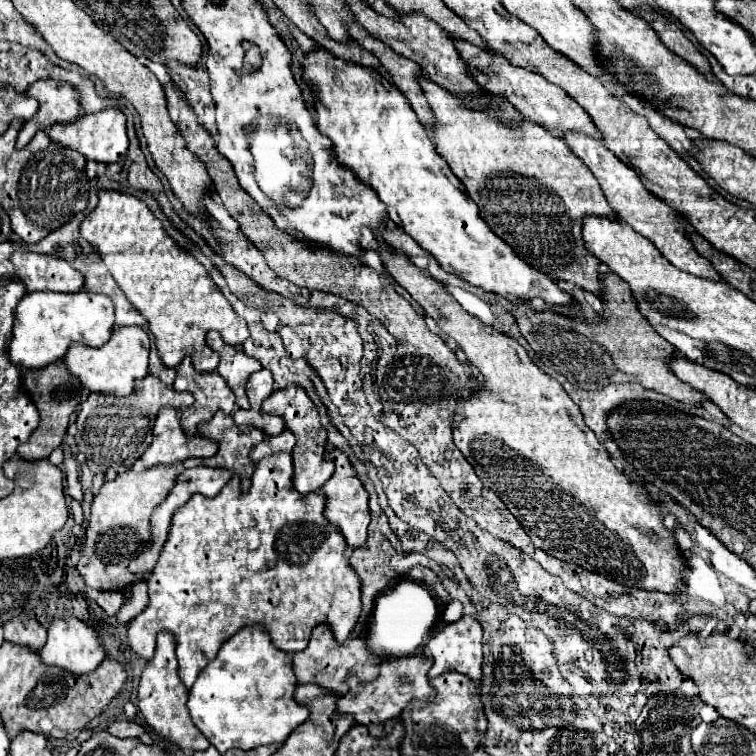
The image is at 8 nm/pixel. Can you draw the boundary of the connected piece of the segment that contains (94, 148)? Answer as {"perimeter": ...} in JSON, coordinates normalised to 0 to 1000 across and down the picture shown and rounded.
{"perimeter":[[[140,144],[132,149],[122,149],[122,152],[103,152],[98,160],[87,165],[69,165],[61,176],[71,189],[79,189],[90,197],[108,202],[114,213],[127,213],[127,216],[140,216],[140,218],[161,213],[169,197],[167,155],[156,144]]]}

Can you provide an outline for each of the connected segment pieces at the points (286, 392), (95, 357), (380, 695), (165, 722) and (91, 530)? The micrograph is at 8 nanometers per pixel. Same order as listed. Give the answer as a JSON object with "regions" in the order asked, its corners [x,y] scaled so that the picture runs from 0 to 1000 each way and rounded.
{"regions":[[[[381,509],[376,515],[362,517],[349,533],[347,544],[357,549],[368,549],[376,554],[376,562],[381,570],[389,573],[392,578],[392,591],[386,597],[386,610],[389,610],[389,628],[386,639],[389,647],[399,655],[407,655],[413,649],[421,649],[442,626],[442,612],[429,607],[429,589],[431,589],[431,567],[423,560],[421,541],[418,536],[405,525],[405,517],[392,509]]],[[[172,433],[172,435],[153,435],[146,451],[127,462],[114,462],[111,456],[95,456],[87,464],[85,483],[93,491],[93,496],[103,499],[108,504],[108,512],[114,512],[116,517],[167,525],[177,517],[177,504],[196,496],[196,467],[198,467],[196,443],[183,433]]],[[[553,866],[505,874],[503,890],[492,903],[479,906],[476,911],[460,914],[447,925],[447,946],[466,946],[471,956],[484,959],[495,975],[505,975],[508,956],[526,948],[545,925],[558,925],[558,927],[574,925],[574,911],[569,909],[563,896],[569,880],[571,880],[569,872],[563,874],[563,872],[556,872]]],[[[209,837],[206,864],[193,877],[193,885],[188,888],[188,898],[185,898],[185,909],[183,909],[183,938],[190,946],[193,956],[204,964],[204,970],[209,975],[214,975],[217,980],[230,983],[243,993],[246,991],[249,993],[270,993],[278,983],[272,980],[272,975],[254,956],[254,951],[249,946],[246,925],[249,925],[249,914],[235,896],[230,843],[225,843],[222,837]]],[[[209,615],[185,626],[169,620],[151,636],[140,636],[132,644],[122,663],[119,694],[114,700],[103,742],[103,755],[116,776],[127,782],[161,782],[177,766],[193,766],[172,761],[169,742],[193,724],[193,716],[198,716],[198,681],[204,671],[220,660],[220,652],[225,652],[225,642],[230,642],[233,628],[235,623],[230,615]]]]}

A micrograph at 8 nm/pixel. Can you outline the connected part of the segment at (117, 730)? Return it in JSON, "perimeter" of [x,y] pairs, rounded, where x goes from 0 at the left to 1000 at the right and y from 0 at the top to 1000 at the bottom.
{"perimeter":[[[151,954],[143,962],[143,970],[148,970],[151,975],[185,975],[190,970],[190,962],[177,954]]]}

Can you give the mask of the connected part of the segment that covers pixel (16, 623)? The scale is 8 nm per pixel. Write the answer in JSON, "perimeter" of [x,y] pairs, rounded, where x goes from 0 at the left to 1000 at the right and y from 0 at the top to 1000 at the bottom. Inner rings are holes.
{"perimeter":[[[21,816],[5,824],[5,845],[21,853],[32,853],[48,864],[61,851],[61,832],[48,819]]]}

